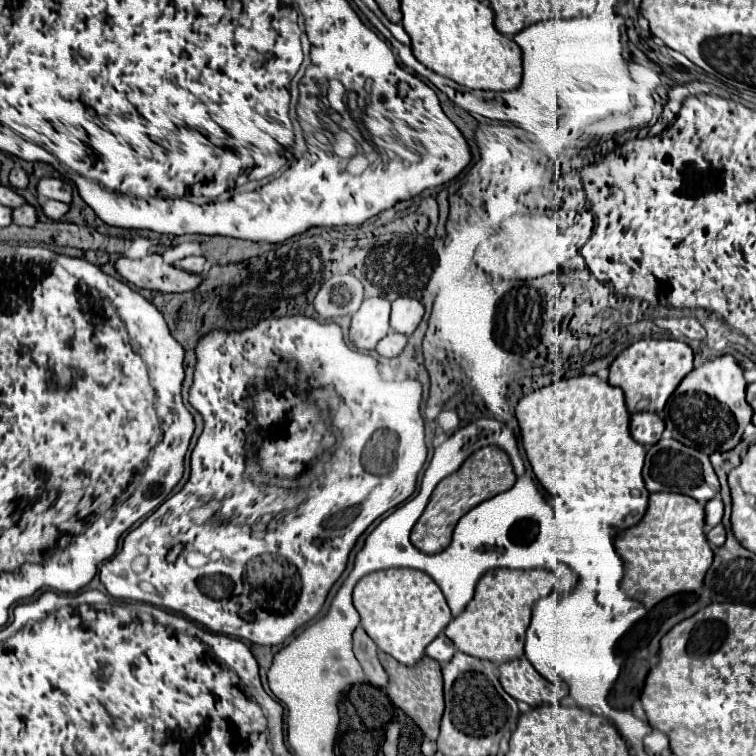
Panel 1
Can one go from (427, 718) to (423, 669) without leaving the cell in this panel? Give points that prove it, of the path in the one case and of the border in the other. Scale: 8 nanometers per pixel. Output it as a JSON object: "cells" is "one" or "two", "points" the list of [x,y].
{"cells":"one","points":[[425,694]]}

